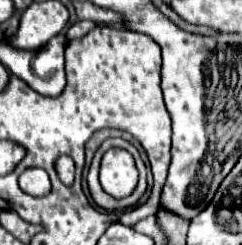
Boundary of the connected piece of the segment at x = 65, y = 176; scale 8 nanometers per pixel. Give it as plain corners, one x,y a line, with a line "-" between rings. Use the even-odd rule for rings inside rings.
60,156
56,161
55,168
58,176
60,176
60,180
62,180
66,186
70,186
70,184
74,182
75,164
70,156

